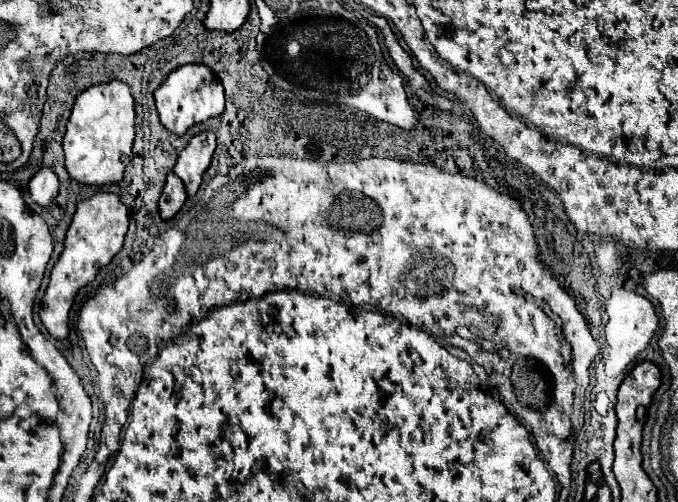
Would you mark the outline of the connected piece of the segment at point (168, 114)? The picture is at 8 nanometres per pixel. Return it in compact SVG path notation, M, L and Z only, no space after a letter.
M186 64L174 70L166 78L166 82L154 92L154 102L162 126L176 136L184 136L186 130L192 128L194 124L200 124L224 112L224 88L214 80L214 74L208 66Z

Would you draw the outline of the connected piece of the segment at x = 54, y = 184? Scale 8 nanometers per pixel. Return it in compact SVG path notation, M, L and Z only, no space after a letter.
M42 168L40 172L36 172L28 182L28 192L36 204L48 206L58 196L58 176L54 174L54 170Z

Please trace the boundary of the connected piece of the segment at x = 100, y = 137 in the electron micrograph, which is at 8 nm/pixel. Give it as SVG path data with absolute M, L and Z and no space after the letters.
M120 80L98 84L82 92L74 102L72 114L66 122L66 134L62 138L70 178L88 186L118 184L124 176L124 168L132 160L134 116L134 98L130 88Z

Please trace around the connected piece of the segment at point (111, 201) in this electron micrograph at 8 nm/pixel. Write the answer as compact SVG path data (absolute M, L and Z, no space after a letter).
M96 192L92 198L86 198L78 204L72 224L66 232L64 252L60 254L56 266L52 268L50 284L40 310L40 320L52 338L64 340L68 336L68 312L72 308L74 296L82 286L90 284L96 278L98 270L110 264L110 260L122 250L128 224L130 224L128 208L120 202L116 194Z

